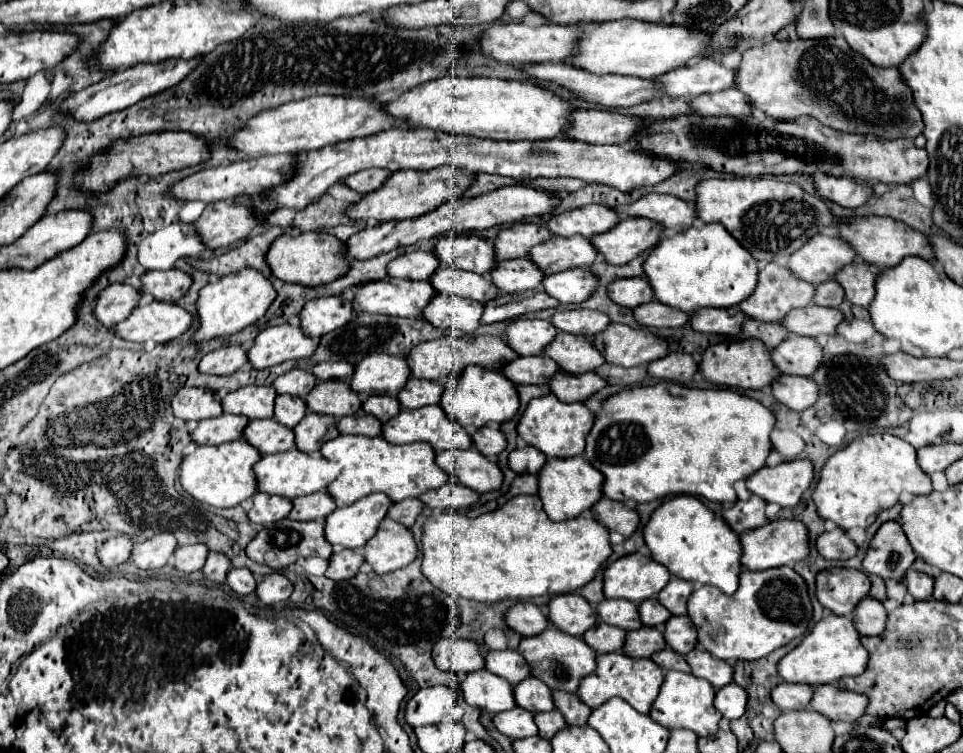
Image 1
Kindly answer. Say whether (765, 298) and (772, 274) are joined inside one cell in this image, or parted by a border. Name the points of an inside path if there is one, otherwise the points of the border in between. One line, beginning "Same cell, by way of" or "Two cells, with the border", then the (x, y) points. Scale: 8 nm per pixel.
Same cell, by way of (768, 286)

